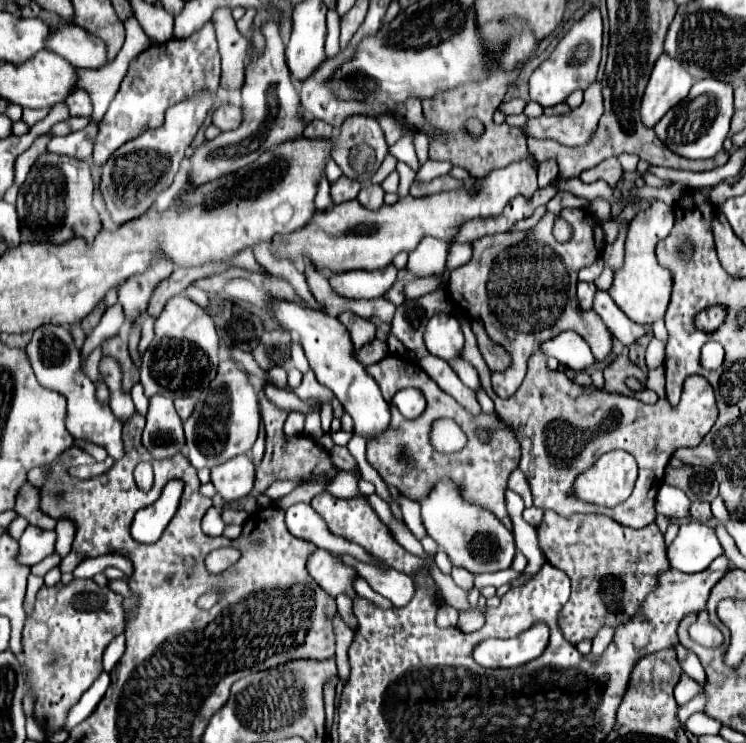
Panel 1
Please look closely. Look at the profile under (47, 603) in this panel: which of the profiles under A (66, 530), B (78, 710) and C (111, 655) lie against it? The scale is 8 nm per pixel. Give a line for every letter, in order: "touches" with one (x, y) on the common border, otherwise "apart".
A: apart
B: touches (80, 698)
C: touches (105, 649)

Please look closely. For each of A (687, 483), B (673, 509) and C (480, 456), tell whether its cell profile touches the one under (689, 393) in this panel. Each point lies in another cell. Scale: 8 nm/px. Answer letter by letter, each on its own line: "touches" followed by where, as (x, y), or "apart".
A: touches (665, 469)
B: touches (655, 498)
C: touches (514, 433)

